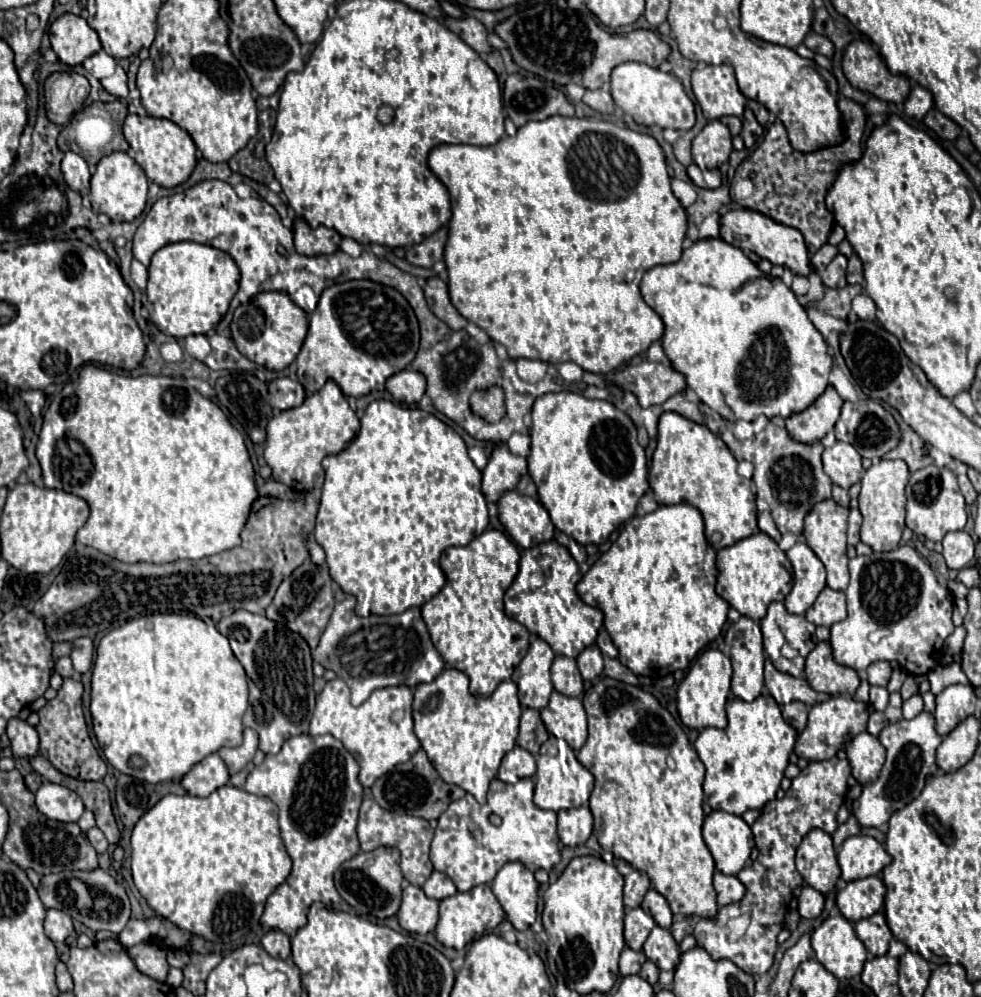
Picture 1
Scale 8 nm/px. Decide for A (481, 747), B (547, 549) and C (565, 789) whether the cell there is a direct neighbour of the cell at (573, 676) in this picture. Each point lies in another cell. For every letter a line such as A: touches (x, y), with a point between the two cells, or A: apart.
A: apart
B: touches (566, 656)
C: apart

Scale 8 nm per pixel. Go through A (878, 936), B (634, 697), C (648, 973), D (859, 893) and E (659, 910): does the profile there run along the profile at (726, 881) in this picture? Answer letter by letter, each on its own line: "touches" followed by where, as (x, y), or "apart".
A: apart
B: touches (714, 888)
C: apart
D: apart
E: apart

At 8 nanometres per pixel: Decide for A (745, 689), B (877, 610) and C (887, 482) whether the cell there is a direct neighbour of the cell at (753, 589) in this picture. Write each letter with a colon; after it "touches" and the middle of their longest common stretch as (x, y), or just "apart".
A: touches (750, 618)
B: apart
C: apart

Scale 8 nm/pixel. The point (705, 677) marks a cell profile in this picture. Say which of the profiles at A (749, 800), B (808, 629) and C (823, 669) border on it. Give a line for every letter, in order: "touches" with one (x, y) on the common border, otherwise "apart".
A: touches (726, 718)
B: apart
C: apart

